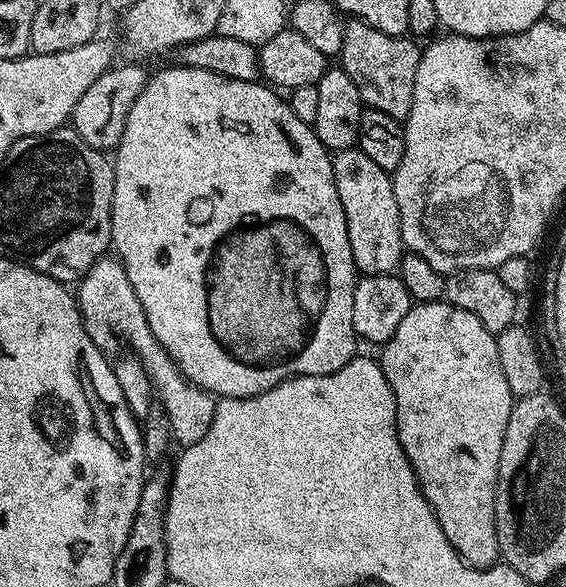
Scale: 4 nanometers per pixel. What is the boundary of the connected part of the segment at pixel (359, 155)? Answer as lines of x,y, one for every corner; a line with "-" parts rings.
356,146
337,149
332,159
340,206
344,206
344,218
348,222
348,242
352,246
355,269
362,276
393,273
403,258
404,245
391,173
380,170
380,166

